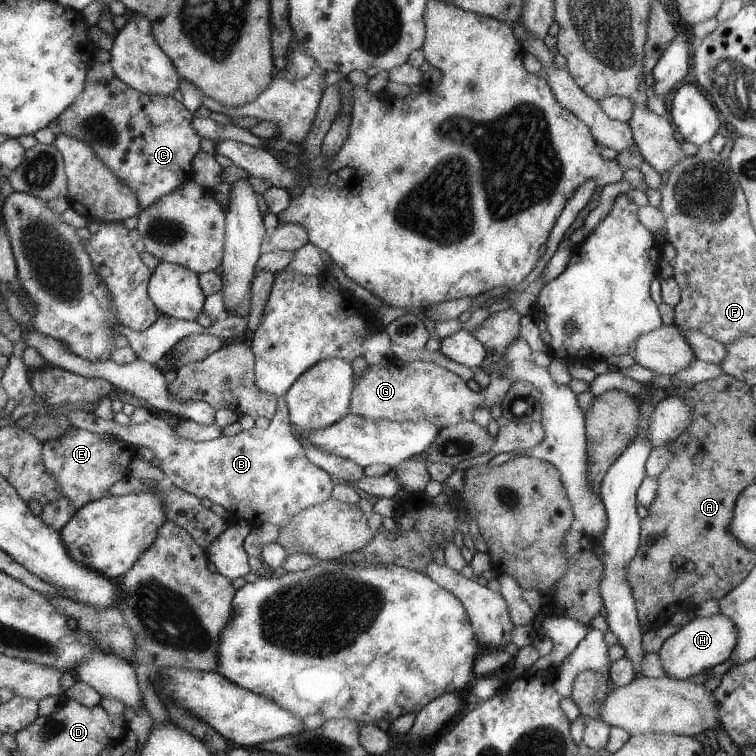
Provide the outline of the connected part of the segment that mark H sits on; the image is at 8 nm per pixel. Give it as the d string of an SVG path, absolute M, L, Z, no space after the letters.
M721 613L706 617L693 617L687 624L670 634L656 652L661 668L672 679L689 679L705 673L716 664L728 659L736 641L735 625Z

